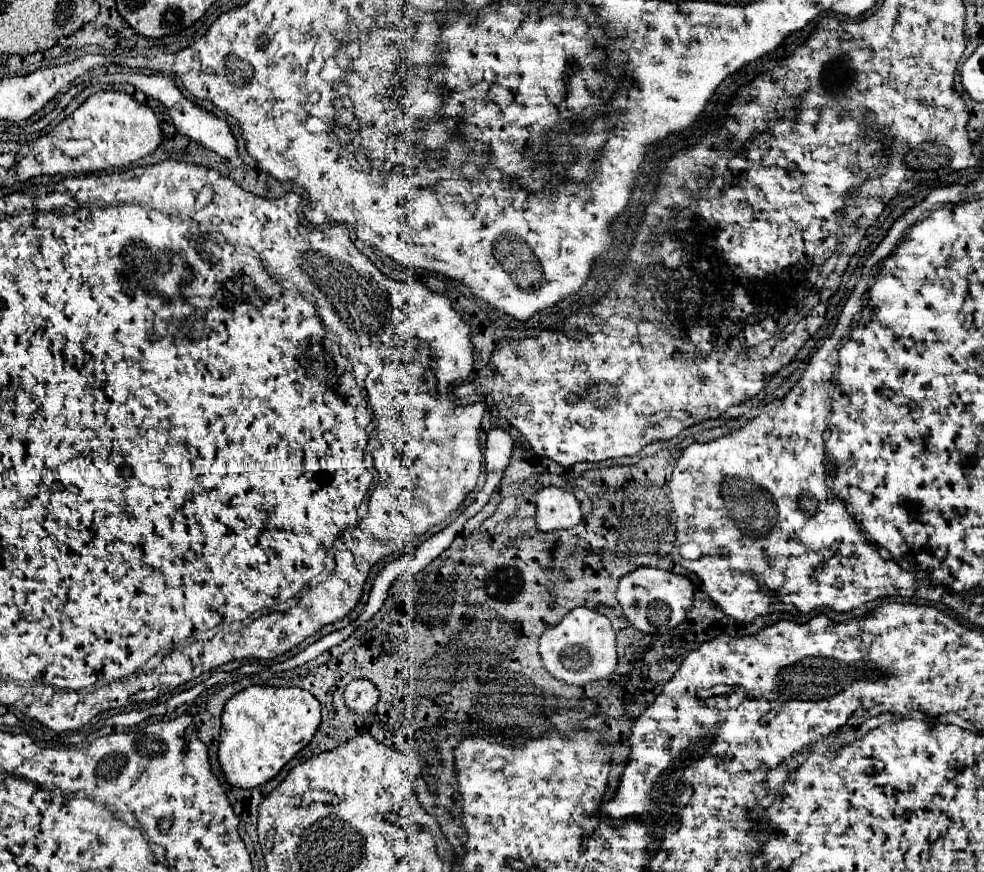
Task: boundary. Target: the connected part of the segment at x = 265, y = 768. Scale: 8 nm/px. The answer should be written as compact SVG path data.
M249 686L235 694L223 710L219 762L229 784L251 790L269 782L315 736L321 724L319 700L303 688Z

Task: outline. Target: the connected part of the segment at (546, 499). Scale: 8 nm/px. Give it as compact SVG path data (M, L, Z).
M543 488L537 494L537 528L543 532L573 528L581 522L581 508L573 494L567 488Z

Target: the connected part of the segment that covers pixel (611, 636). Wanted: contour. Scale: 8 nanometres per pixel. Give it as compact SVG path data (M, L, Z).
M573 608L557 626L543 632L539 638L539 654L545 668L559 680L583 686L607 678L617 666L615 632L607 616L591 608Z

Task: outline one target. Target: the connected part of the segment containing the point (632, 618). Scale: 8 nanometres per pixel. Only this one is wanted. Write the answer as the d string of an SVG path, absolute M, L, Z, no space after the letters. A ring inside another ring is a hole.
M643 566L621 578L617 600L631 626L641 630L643 634L663 634L685 620L693 604L693 584L687 576Z

